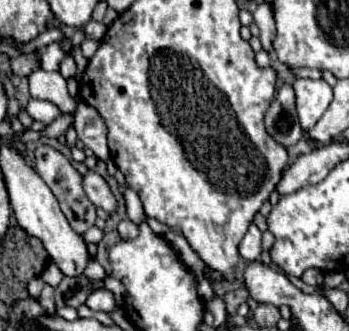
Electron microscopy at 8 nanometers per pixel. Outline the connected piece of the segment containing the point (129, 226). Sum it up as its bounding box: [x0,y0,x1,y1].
[119,219,139,239]

